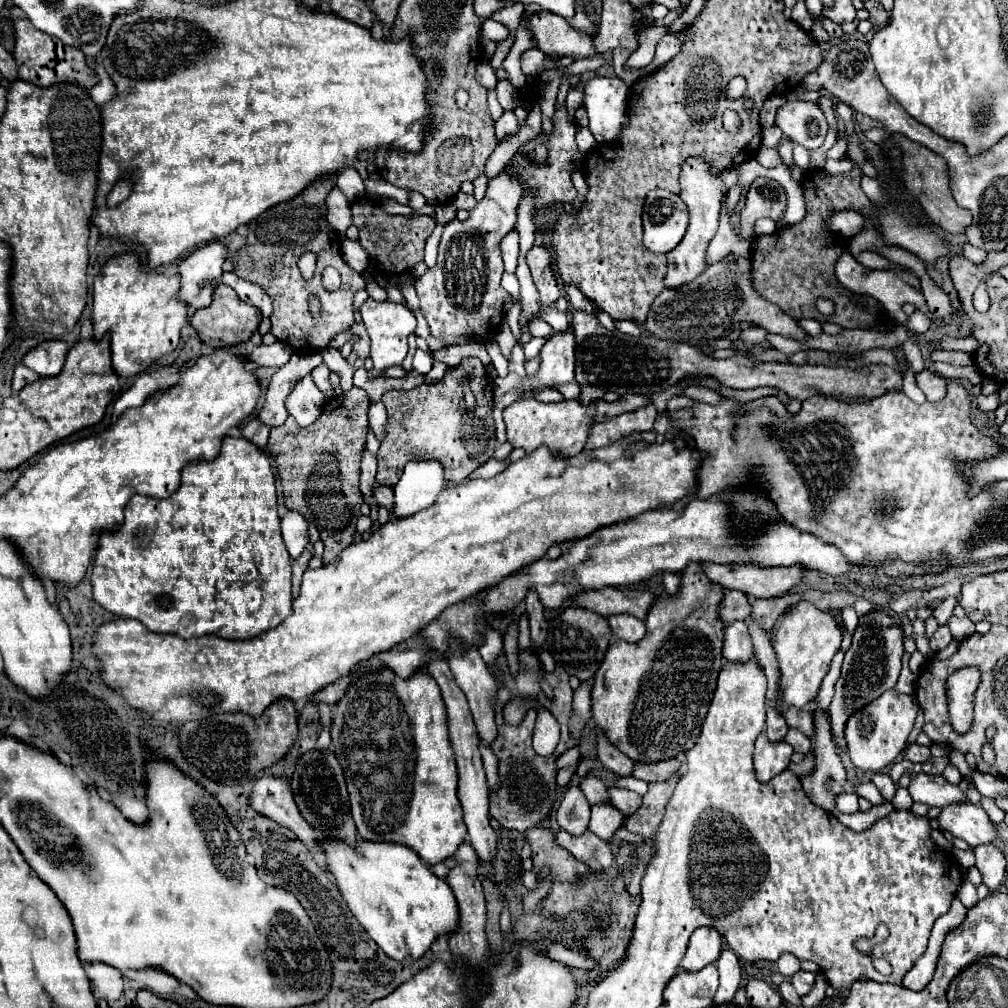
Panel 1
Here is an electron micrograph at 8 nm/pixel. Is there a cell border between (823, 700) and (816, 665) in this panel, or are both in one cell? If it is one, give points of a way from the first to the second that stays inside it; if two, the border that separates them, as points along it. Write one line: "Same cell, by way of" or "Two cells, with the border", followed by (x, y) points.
Two cells, with the border (806, 708), (818, 696), (823, 678), (828, 673), (833, 661), (833, 656), (840, 649)

